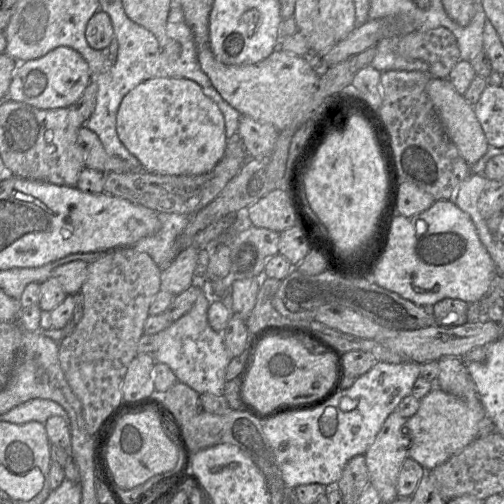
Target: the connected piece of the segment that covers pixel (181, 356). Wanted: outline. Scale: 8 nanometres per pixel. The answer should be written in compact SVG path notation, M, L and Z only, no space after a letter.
M202 285L201 293L190 311L161 331L161 345L152 355L156 362L168 365L179 382L198 394L221 396L224 395L226 370L232 358L224 345L222 333L213 330L208 323L210 303L207 286Z

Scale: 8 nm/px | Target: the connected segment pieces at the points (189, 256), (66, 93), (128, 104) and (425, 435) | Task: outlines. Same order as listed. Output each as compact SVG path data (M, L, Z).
M194 245L186 247L169 265L162 269L161 290L176 296L193 284L199 248Z
M59 46L40 58L18 62L6 98L39 109L66 108L80 98L90 80L89 65L83 56L70 47Z
M153 78L137 85L120 103L116 131L142 168L160 175L207 173L222 159L228 144L219 107L187 78Z
M435 386L420 400L418 411L414 416L408 418L405 426L402 427L402 434L410 439L408 457L417 461L426 471L433 470L461 452L477 438L479 423L485 416L487 415L480 399L469 400L468 404L466 404L462 399Z

